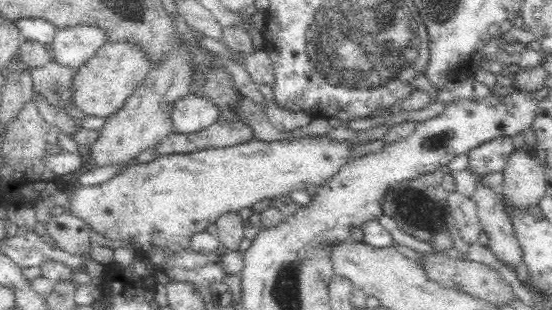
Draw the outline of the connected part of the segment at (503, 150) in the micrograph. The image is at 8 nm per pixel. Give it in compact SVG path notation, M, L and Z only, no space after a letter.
M497 138L469 153L469 167L480 173L503 172L515 151L511 138Z

